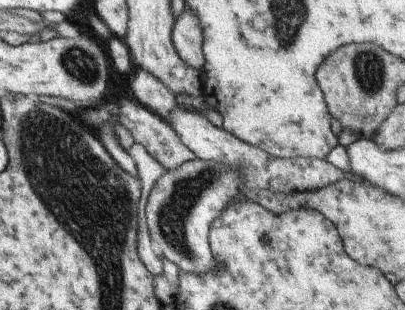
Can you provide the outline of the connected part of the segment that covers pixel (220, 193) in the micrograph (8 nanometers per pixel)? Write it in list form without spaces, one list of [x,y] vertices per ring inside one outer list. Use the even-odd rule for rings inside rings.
[[[189,160],[181,167],[166,171],[156,181],[144,206],[155,253],[174,263],[182,272],[198,274],[215,269],[209,247],[211,226],[225,208],[243,197],[244,185],[248,183],[242,170],[219,162]]]

